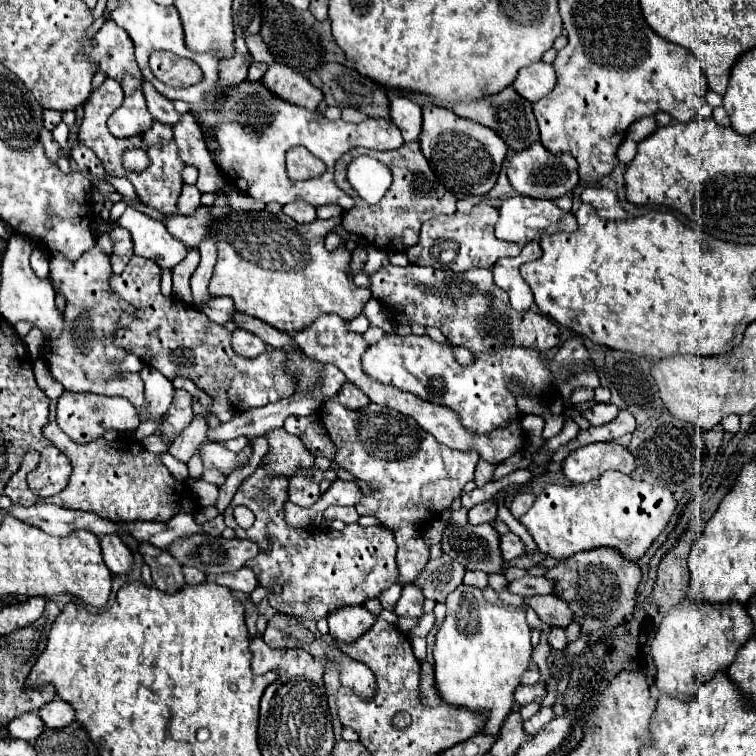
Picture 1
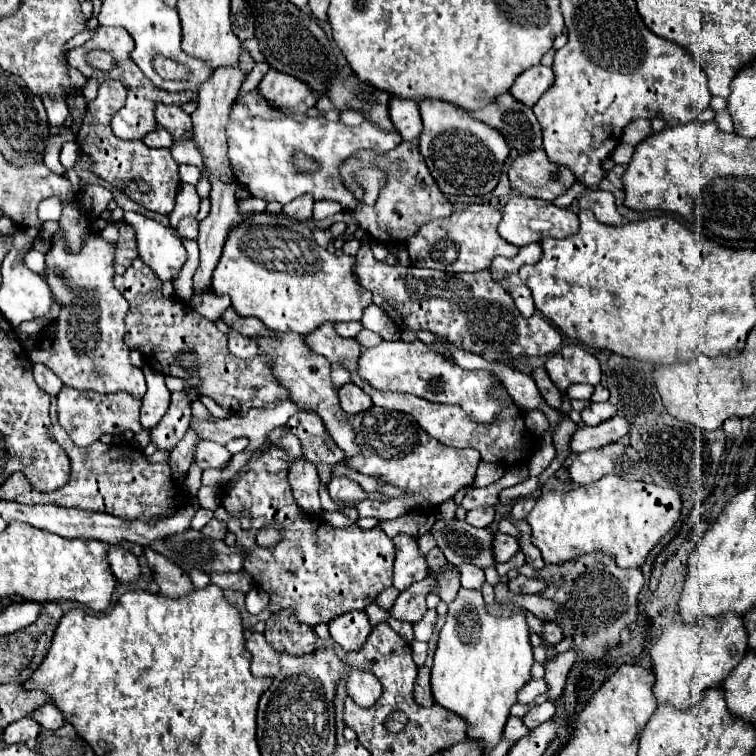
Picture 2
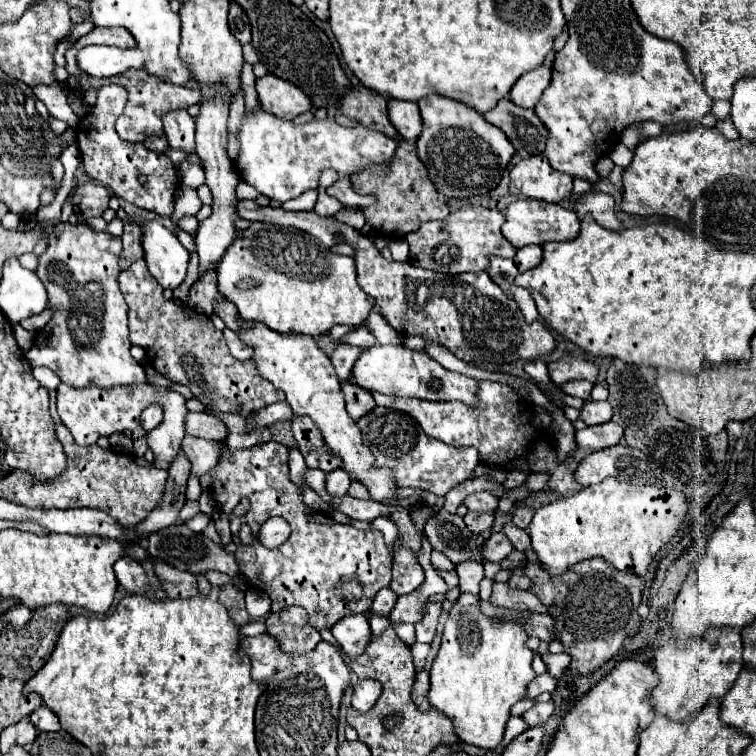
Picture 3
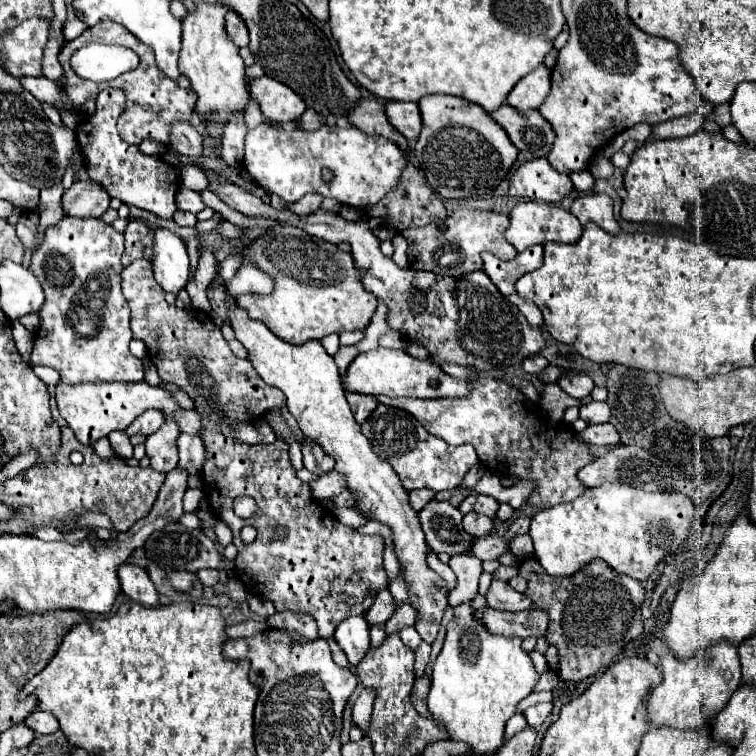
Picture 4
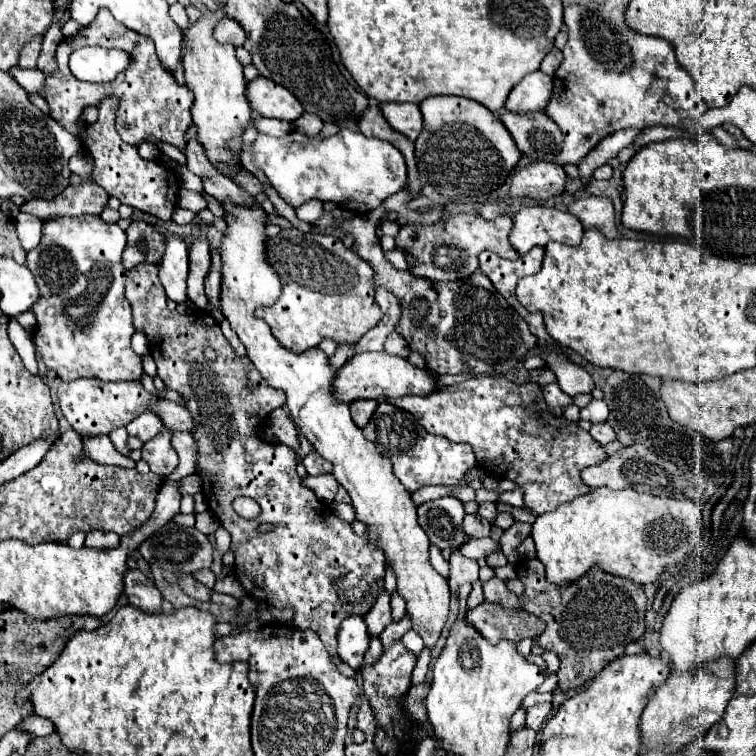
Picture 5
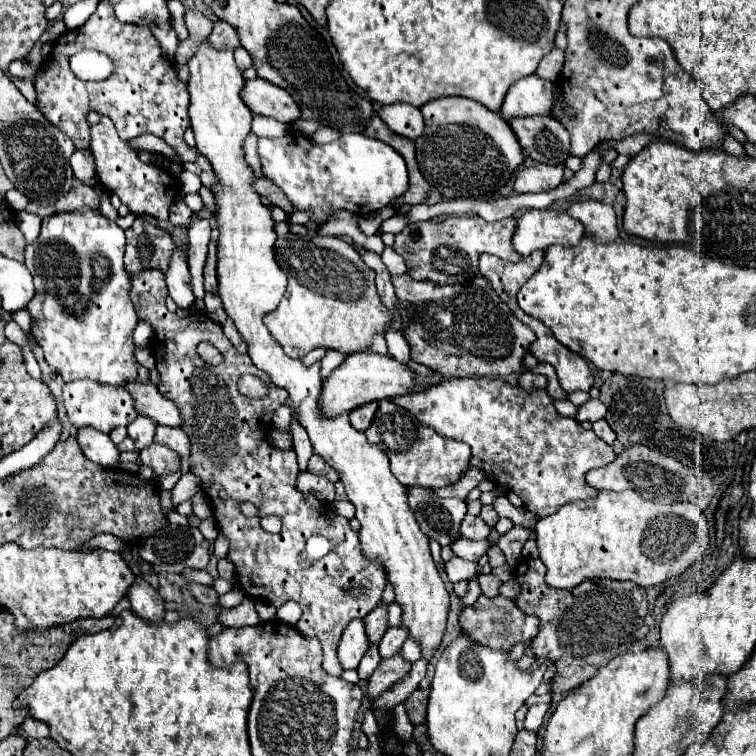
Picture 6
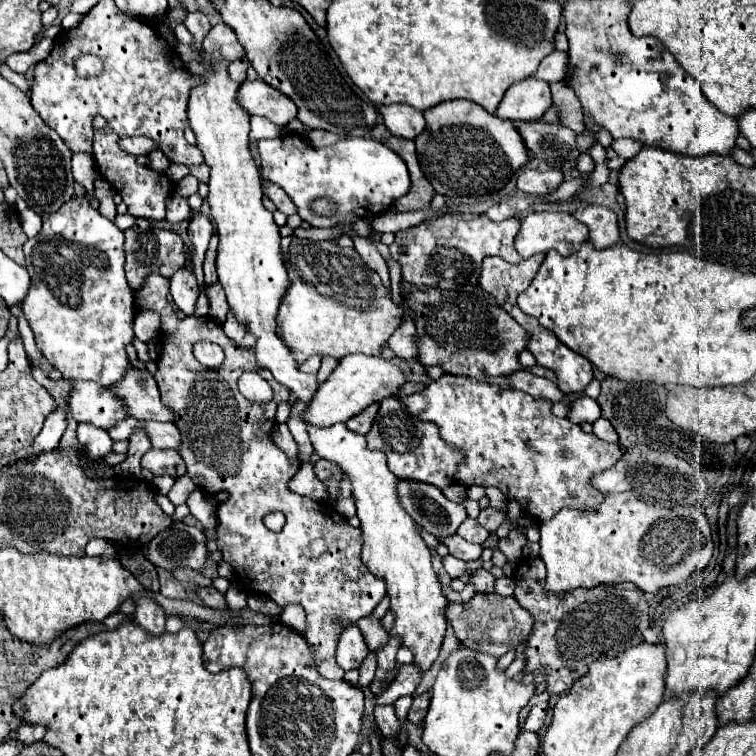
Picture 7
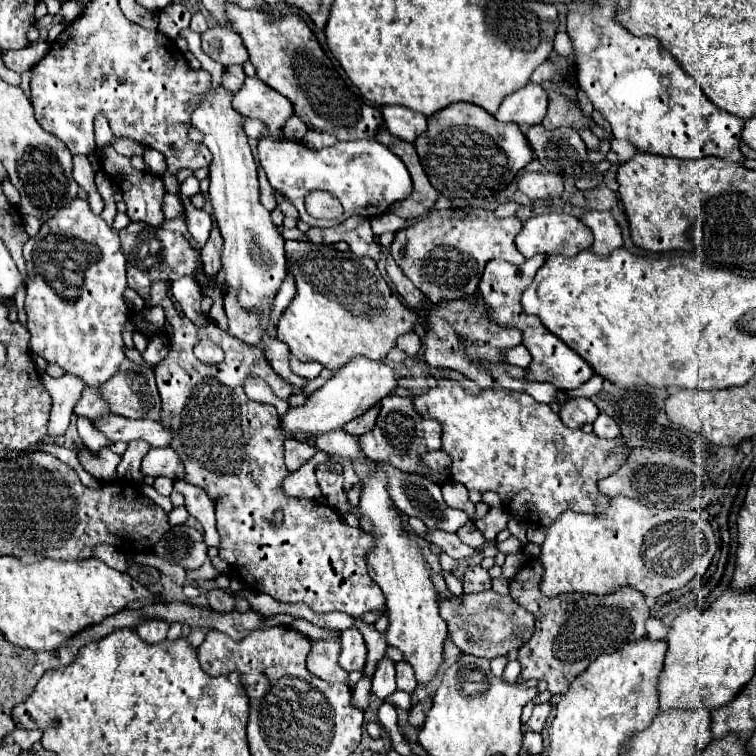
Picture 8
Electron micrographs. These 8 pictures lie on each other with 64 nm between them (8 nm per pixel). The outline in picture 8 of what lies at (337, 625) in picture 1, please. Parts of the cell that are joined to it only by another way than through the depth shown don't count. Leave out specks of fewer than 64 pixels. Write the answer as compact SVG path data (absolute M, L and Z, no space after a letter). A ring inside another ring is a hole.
M348 628L340 634L340 640L342 640L342 650L340 650L338 664L346 672L352 672L352 670L362 672L366 664L366 644L362 634L356 628Z

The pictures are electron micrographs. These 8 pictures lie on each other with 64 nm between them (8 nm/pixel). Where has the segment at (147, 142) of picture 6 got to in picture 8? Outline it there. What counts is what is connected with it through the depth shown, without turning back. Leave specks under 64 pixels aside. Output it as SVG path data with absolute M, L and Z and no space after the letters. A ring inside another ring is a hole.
M116 138L114 142L112 142L112 146L116 148L116 152L120 152L120 154L124 154L124 156L128 156L128 158L132 158L132 156L136 156L136 154L144 154L144 150L146 150L146 146L142 144L142 142L136 142L136 140L132 140L132 138Z

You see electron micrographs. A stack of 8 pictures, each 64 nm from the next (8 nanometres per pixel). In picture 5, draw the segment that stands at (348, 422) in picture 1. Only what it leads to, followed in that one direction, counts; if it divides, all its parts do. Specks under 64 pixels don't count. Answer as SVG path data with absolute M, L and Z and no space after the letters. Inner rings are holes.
M386 402L378 404L362 432L376 444L382 456L392 460L394 474L411 493L426 485L458 486L466 472L476 464L476 456L470 444L454 444L446 438L434 436L426 432L410 412ZM392 592L392 620L400 620L406 614L406 602L398 592Z

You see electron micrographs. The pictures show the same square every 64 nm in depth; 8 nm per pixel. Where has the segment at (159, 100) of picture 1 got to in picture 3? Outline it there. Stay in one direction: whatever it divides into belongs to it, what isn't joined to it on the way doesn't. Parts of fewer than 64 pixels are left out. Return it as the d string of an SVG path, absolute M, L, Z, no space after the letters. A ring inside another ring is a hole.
M170 110L162 114L162 124L172 148L194 152L194 120L186 110Z

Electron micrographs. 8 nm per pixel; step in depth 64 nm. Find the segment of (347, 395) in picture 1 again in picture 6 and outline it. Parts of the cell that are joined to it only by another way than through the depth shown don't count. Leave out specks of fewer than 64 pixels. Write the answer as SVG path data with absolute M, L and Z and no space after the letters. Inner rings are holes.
M368 402L368 404L362 404L362 406L354 408L354 410L350 412L350 422L352 422L352 426L354 426L356 430L362 430L362 432L364 432L364 430L370 426L370 420L372 420L376 408L378 408L378 402Z

